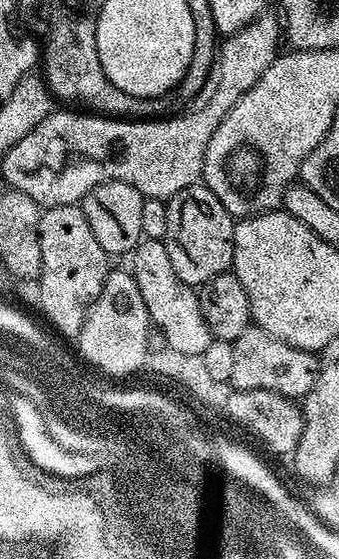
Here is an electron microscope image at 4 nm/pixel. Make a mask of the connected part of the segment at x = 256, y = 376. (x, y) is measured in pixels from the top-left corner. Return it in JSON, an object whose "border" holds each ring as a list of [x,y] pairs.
{"border":[[[250,325],[231,343],[233,348],[233,376],[229,383],[234,390],[268,390],[286,398],[302,400],[317,384],[321,369],[320,355],[310,350],[293,348],[285,340],[277,340],[265,328]]]}

